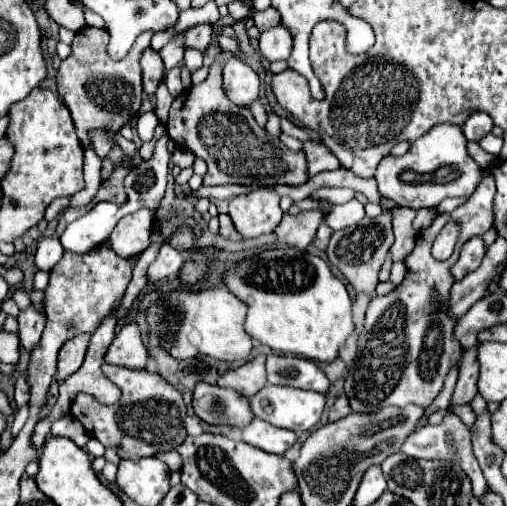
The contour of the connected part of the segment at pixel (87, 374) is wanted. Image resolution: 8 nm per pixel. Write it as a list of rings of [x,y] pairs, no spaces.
[[[117,314],[109,316],[109,320],[105,320],[105,324],[101,324],[101,328],[97,328],[97,332],[91,336],[91,342],[89,342],[89,348],[87,348],[87,356],[85,356],[83,366],[81,366],[75,374],[71,374],[65,382],[61,382],[59,398],[57,398],[55,406],[49,410],[49,414],[47,414],[45,418],[41,418],[41,420],[37,422],[37,432],[33,432],[33,444],[37,444],[37,448],[41,448],[41,444],[45,442],[45,436],[47,436],[47,432],[51,430],[51,424],[53,424],[55,420],[59,420],[59,418],[63,416],[63,412],[67,412],[67,410],[71,408],[71,402],[75,400],[75,396],[77,396],[79,392],[91,394],[91,396],[95,396],[97,400],[101,400],[101,404],[107,404],[107,406],[109,406],[109,404],[115,404],[115,402],[121,398],[121,390],[119,390],[119,388],[103,374],[103,370],[101,370],[103,356],[105,356],[109,344],[113,342],[113,336],[115,336],[115,328],[117,328]]]

